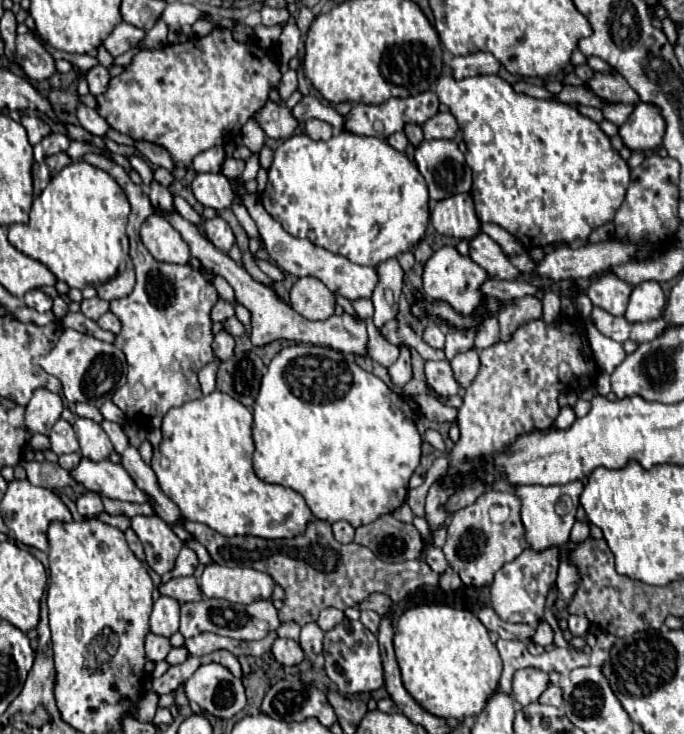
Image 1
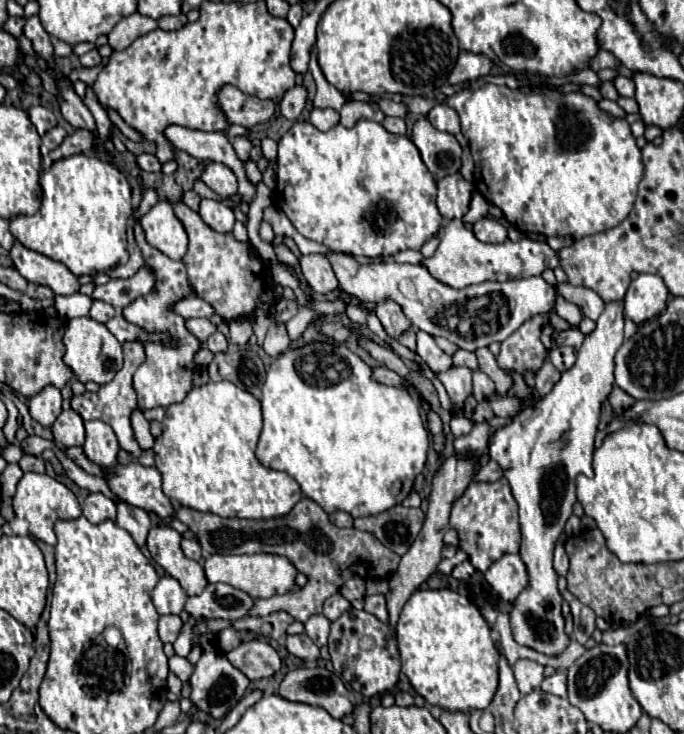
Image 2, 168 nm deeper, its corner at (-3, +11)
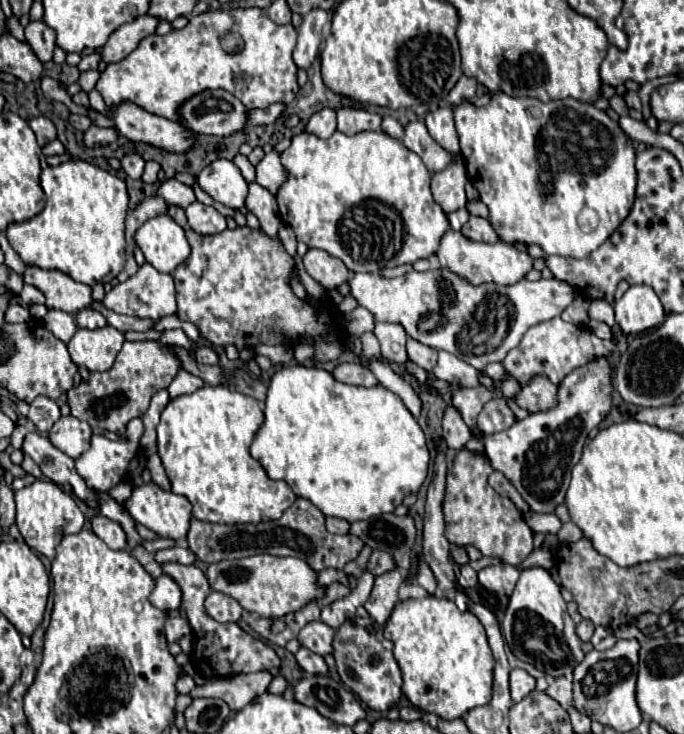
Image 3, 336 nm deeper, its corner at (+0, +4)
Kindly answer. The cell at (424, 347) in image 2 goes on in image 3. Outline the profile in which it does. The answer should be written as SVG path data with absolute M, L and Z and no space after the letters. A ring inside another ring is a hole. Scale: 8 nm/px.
M415 339L407 341L407 355L409 355L409 359L413 363L417 363L419 367L423 367L427 371L431 371L435 367L435 363L437 363L437 351L423 345L423 343L417 343Z

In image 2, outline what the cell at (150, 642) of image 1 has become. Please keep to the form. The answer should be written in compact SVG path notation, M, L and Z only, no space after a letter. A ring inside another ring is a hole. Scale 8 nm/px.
M168 614L168 616L160 616L160 624L158 624L158 632L160 632L160 640L162 642L174 642L180 634L180 628L184 626L180 616Z

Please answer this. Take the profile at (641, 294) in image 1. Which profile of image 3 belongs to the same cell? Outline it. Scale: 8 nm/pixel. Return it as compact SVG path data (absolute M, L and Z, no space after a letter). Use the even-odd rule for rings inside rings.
M633 285L615 301L615 319L625 333L641 333L665 321L663 305L649 285Z

